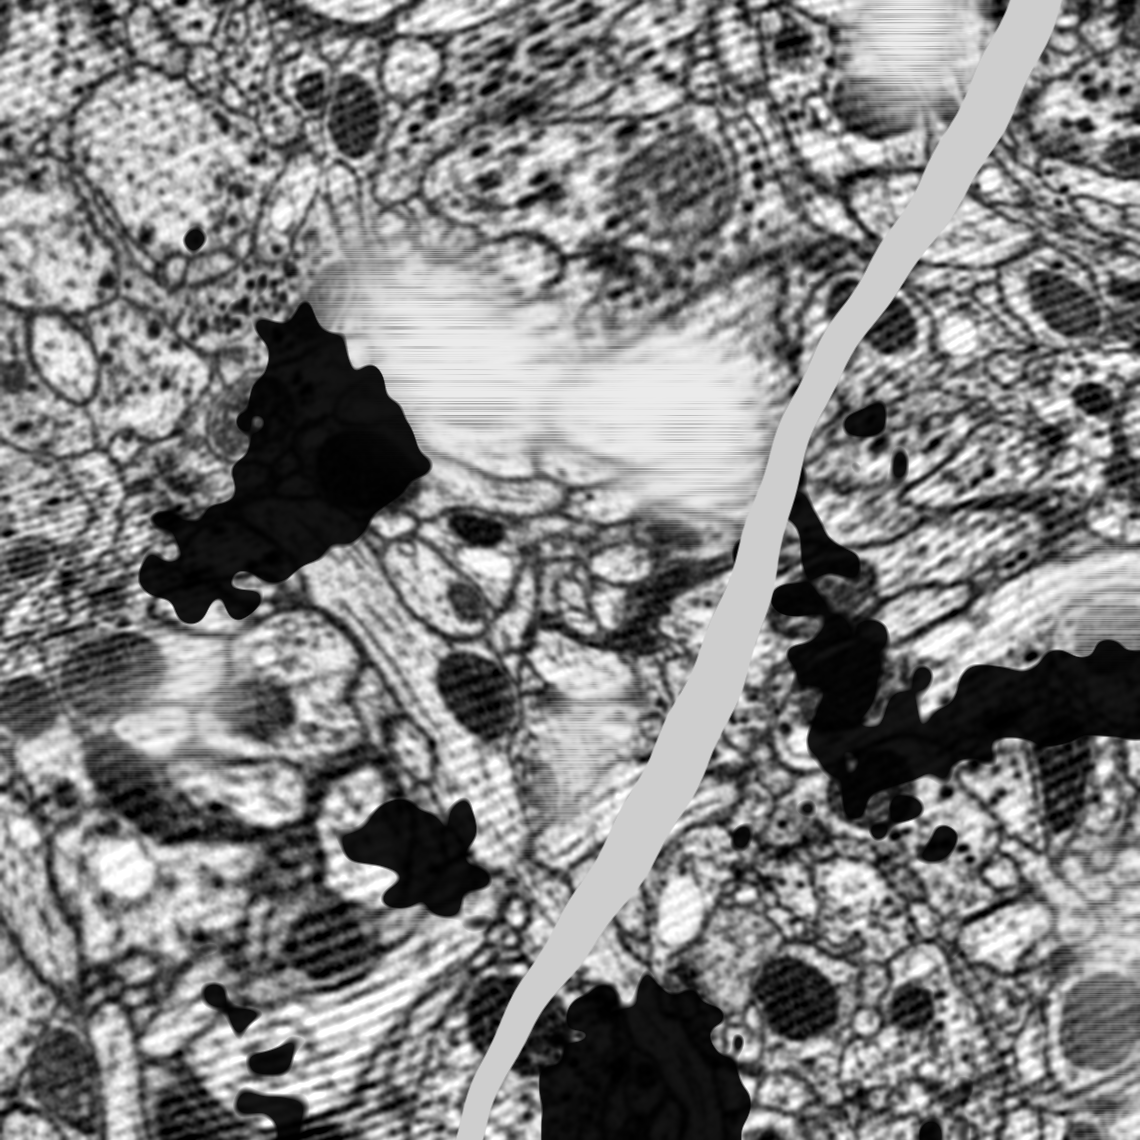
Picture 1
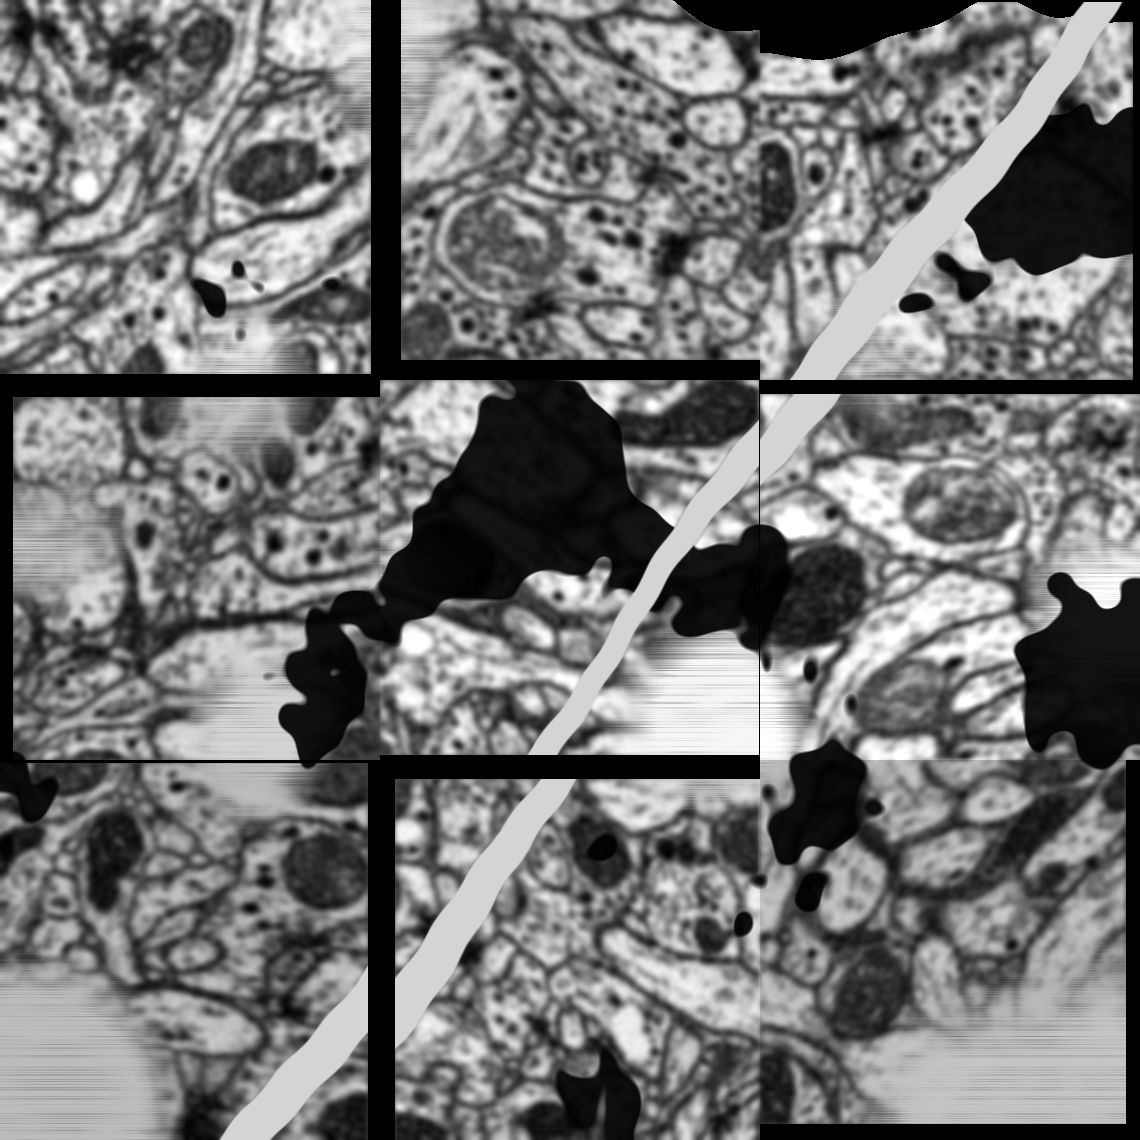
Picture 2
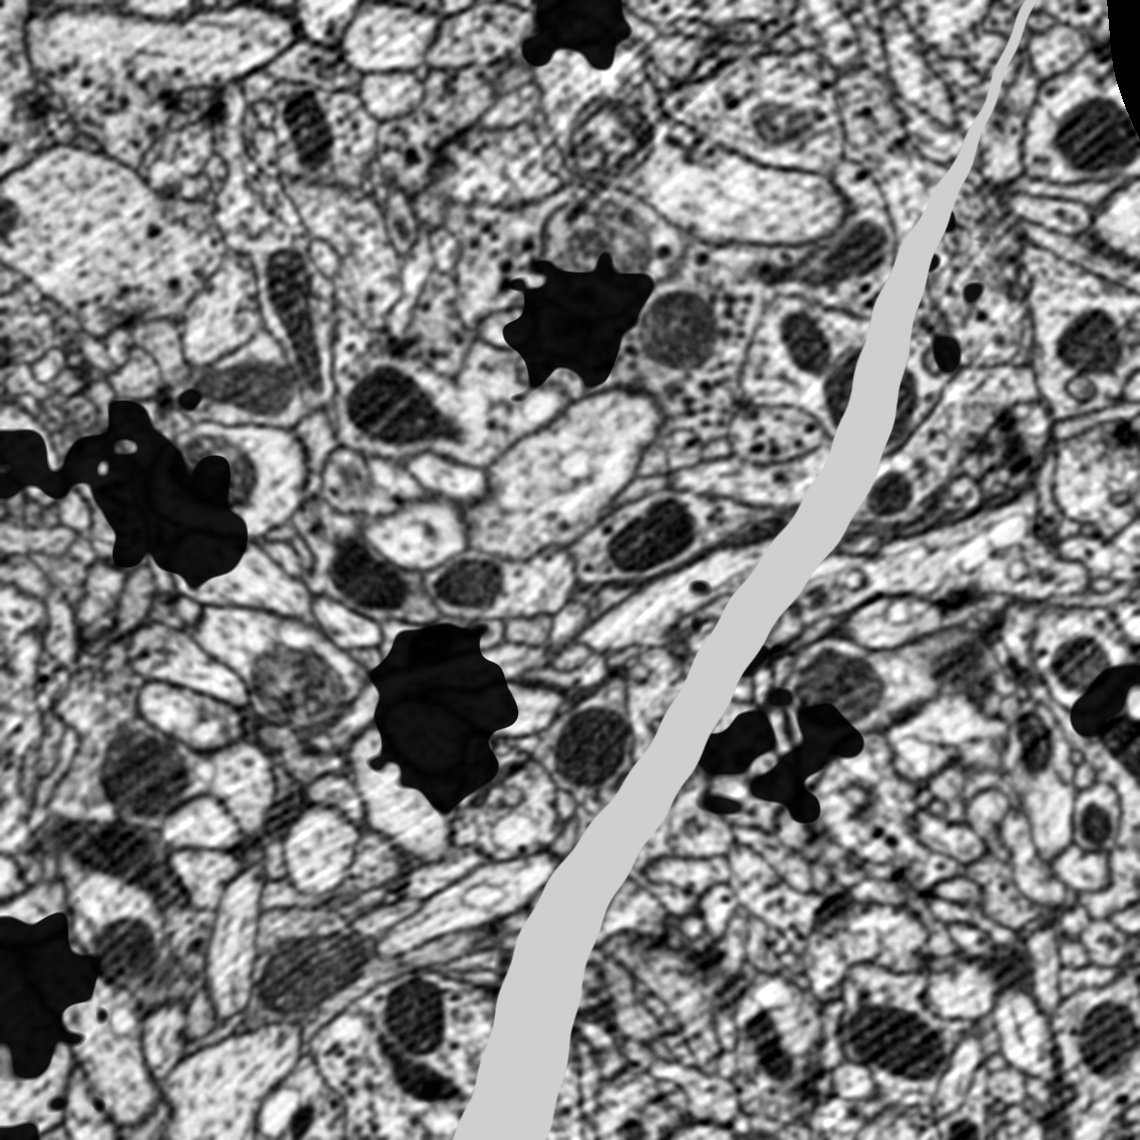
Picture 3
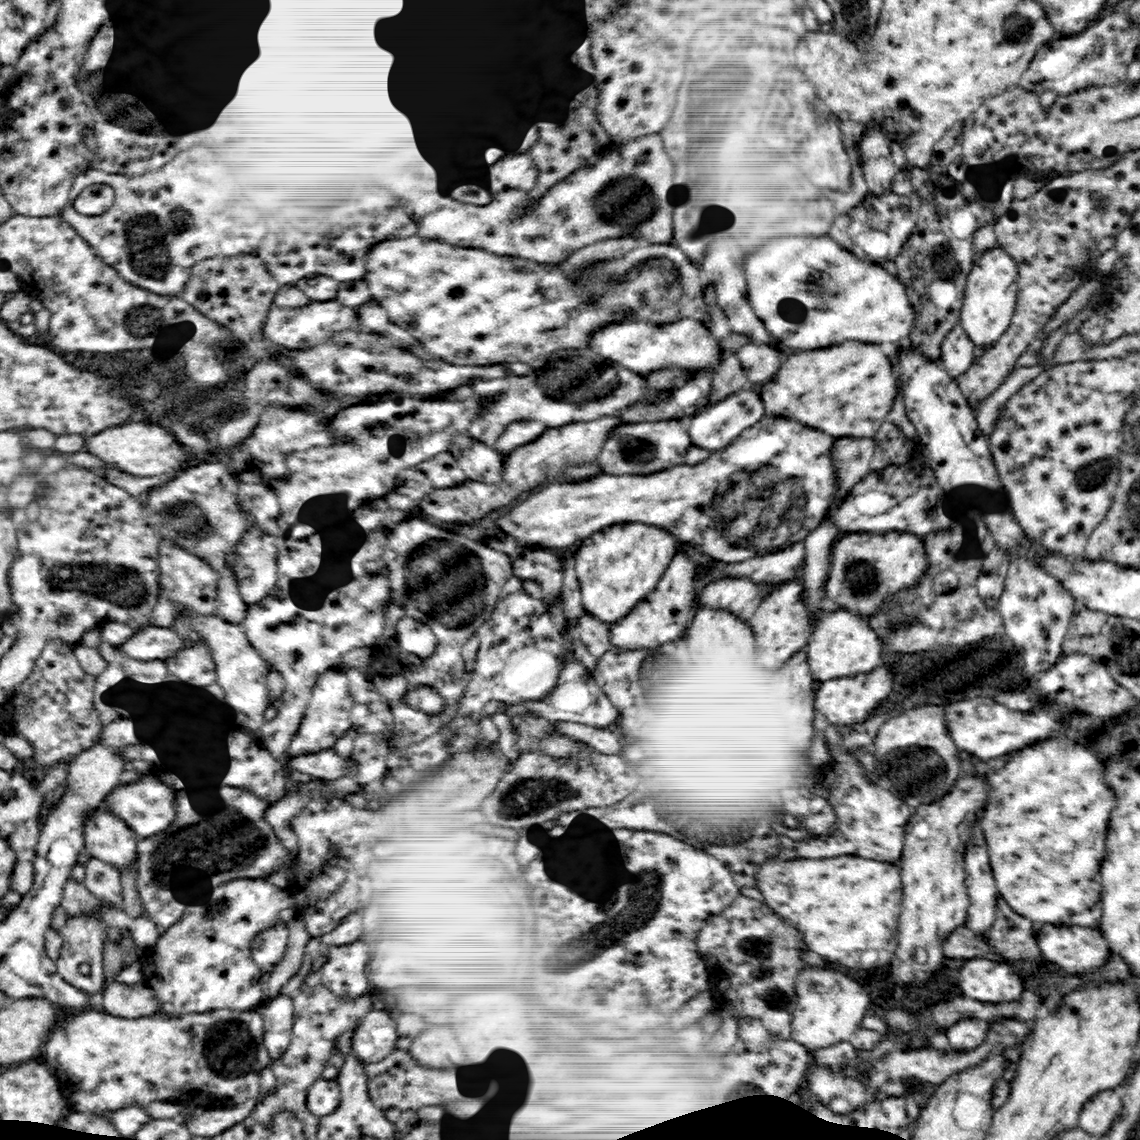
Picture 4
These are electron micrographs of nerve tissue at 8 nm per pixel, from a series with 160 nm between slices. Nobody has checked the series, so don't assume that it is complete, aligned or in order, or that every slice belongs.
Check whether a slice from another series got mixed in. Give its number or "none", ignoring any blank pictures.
none

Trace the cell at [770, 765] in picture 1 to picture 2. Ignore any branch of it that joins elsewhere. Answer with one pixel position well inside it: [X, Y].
[448, 887]

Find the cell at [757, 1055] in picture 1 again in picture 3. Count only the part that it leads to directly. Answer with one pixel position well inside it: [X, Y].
[713, 1099]

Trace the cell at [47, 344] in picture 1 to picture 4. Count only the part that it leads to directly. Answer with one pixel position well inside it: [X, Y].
[990, 300]

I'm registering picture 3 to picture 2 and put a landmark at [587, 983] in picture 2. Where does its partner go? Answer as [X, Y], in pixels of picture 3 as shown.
[692, 875]

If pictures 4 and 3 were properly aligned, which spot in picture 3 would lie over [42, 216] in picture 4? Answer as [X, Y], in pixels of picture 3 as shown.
[981, 375]

